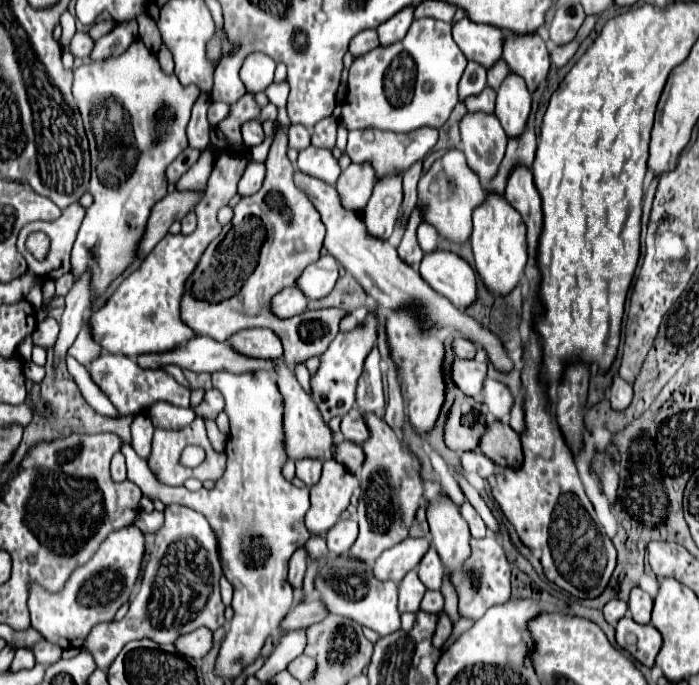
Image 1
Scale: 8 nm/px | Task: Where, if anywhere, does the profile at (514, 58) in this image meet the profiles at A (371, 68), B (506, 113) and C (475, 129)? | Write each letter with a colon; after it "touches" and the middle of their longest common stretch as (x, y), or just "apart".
A: apart
B: touches (521, 80)
C: apart

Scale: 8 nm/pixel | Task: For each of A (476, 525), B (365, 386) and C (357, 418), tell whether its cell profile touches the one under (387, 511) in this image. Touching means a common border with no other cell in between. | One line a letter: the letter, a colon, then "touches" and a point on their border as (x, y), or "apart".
A: apart
B: touches (370, 413)
C: touches (368, 429)

